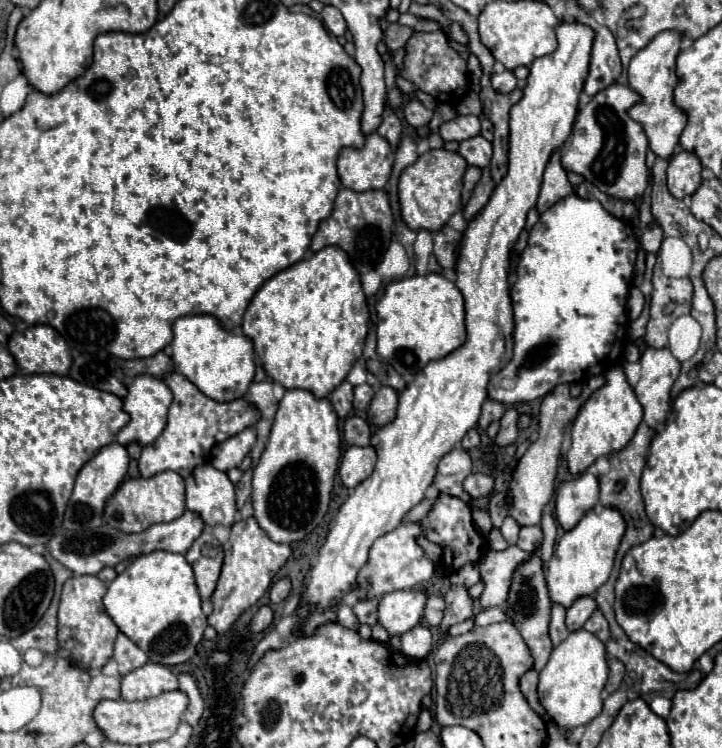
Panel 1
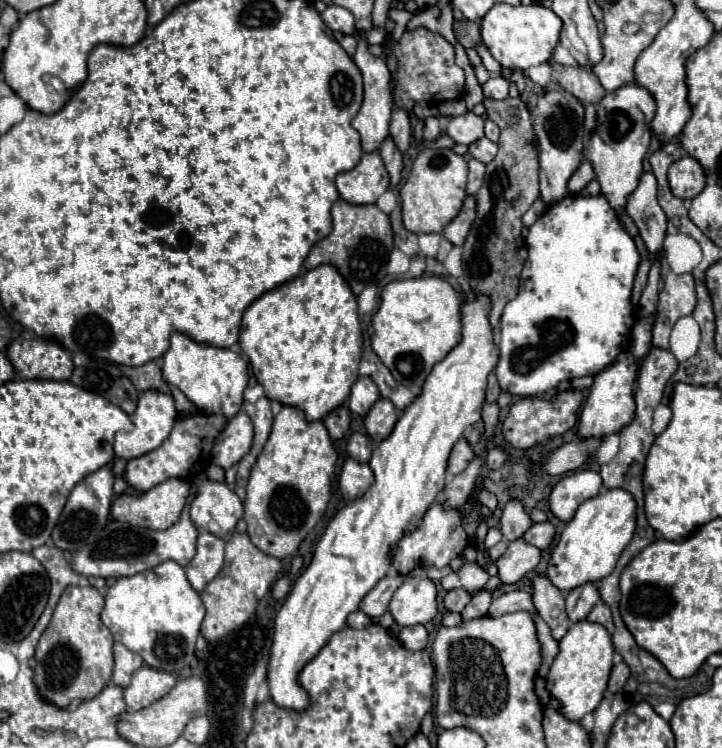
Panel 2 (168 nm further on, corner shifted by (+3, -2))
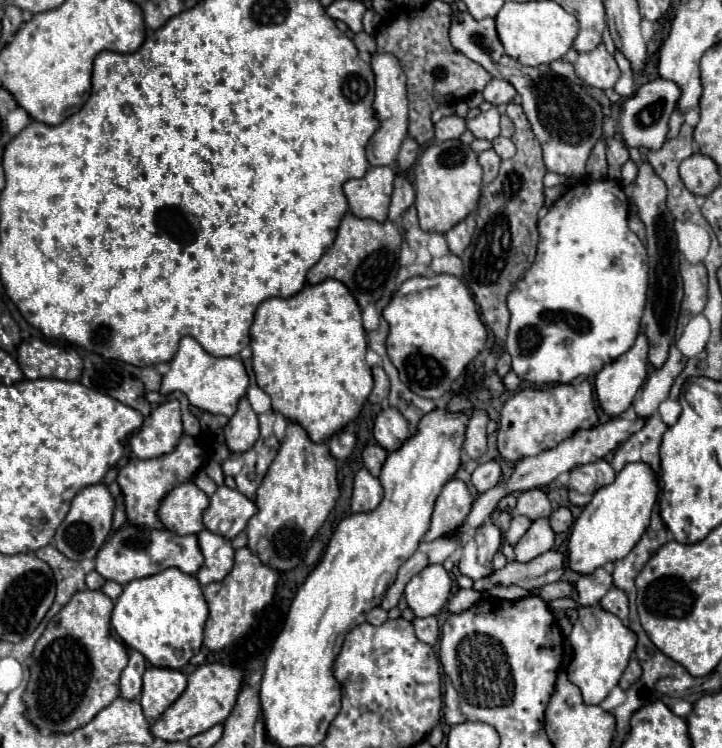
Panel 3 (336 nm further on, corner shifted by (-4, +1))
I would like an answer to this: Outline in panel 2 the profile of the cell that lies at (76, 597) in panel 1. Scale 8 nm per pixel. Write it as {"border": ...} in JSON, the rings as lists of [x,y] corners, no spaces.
{"border":[[[68,587],[60,597],[58,607],[54,609],[50,625],[38,641],[34,655],[34,683],[42,699],[60,709],[70,707],[74,701],[92,699],[112,679],[114,639],[112,633],[100,621],[102,607],[104,597],[94,587]]]}

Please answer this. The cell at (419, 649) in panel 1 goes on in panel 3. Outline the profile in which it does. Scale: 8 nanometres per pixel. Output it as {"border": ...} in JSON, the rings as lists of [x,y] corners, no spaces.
{"border":[[[429,616],[429,618],[415,618],[413,626],[415,626],[415,636],[421,642],[425,642],[429,646],[433,646],[437,642],[439,628],[437,628],[437,620],[433,616]]]}

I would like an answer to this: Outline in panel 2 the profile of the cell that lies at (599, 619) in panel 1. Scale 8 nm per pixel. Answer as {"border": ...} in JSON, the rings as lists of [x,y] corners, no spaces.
{"border":[[[598,603],[592,611],[590,611],[590,615],[588,615],[588,621],[594,621],[594,623],[600,623],[600,625],[604,625],[610,633],[614,631],[614,623],[612,623],[612,611],[610,611],[610,607],[606,607],[606,603]]]}

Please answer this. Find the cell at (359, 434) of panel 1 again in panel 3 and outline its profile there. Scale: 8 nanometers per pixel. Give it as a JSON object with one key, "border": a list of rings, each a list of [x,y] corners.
{"border":[[[369,444],[369,446],[363,448],[361,456],[363,456],[365,468],[367,468],[373,476],[379,476],[379,470],[381,470],[385,458],[387,458],[387,450],[381,448],[379,444]]]}

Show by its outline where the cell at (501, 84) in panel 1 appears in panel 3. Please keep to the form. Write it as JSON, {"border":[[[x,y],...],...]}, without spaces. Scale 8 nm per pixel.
{"border":[[[493,78],[493,80],[485,86],[485,90],[483,90],[485,100],[491,102],[493,106],[511,102],[511,100],[515,98],[515,94],[517,94],[515,88],[513,88],[507,80],[499,80],[499,78]]]}

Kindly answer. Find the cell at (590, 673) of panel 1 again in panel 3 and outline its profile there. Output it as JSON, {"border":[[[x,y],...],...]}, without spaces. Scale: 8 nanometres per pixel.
{"border":[[[581,606],[579,618],[569,634],[569,642],[573,646],[573,660],[567,666],[569,682],[581,690],[585,704],[601,704],[607,694],[617,686],[623,670],[627,668],[629,656],[637,642],[635,634],[627,626],[623,626],[617,616],[605,612],[601,606]]]}

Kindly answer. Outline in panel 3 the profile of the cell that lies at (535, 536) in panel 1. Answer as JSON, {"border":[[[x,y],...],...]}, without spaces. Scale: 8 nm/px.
{"border":[[[559,508],[549,516],[549,524],[551,524],[553,532],[559,534],[559,532],[565,532],[573,524],[573,516],[567,508]]]}

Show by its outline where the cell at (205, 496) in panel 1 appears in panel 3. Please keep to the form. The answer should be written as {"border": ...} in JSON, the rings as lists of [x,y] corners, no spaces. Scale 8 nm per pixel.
{"border":[[[219,486],[209,500],[209,508],[203,512],[203,524],[207,530],[229,540],[235,538],[257,512],[257,506],[247,496],[227,486]]]}

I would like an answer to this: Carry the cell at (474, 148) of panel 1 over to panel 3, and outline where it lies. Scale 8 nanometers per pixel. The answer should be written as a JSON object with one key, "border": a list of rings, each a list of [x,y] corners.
{"border":[[[499,136],[499,138],[495,138],[491,144],[493,144],[493,150],[495,150],[501,158],[511,158],[511,156],[515,154],[515,144],[513,144],[509,138]]]}

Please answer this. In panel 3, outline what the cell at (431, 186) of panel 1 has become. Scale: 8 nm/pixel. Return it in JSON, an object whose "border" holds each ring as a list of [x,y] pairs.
{"border":[[[447,140],[425,148],[415,164],[415,208],[421,230],[445,234],[453,224],[461,222],[477,208],[481,186],[477,154],[461,140]]]}

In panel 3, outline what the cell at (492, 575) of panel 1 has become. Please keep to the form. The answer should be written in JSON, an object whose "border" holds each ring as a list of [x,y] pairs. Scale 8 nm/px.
{"border":[[[547,518],[535,520],[525,536],[515,544],[515,560],[517,562],[531,562],[533,558],[549,552],[555,544],[555,534],[549,526]]]}

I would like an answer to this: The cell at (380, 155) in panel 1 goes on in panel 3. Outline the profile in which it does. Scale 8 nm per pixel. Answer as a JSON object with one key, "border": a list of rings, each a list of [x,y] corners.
{"border":[[[371,166],[363,178],[347,180],[343,190],[349,200],[349,210],[361,218],[387,220],[387,208],[389,208],[389,200],[391,200],[391,192],[393,192],[393,178],[395,178],[395,172],[391,166]]]}

